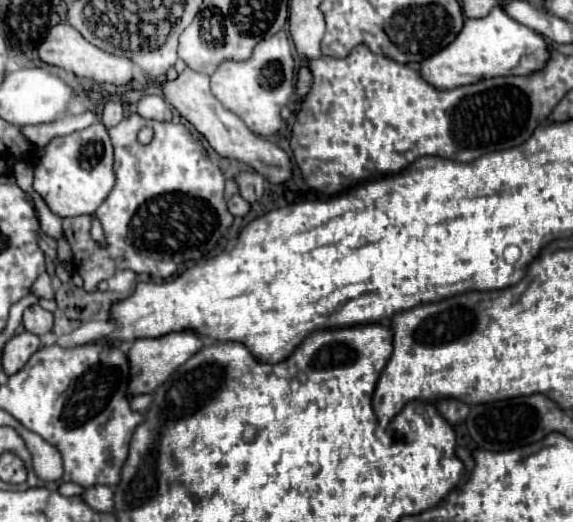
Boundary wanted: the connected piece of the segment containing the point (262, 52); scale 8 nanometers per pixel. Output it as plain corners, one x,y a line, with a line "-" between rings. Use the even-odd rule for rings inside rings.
278,32
276,36
256,44
248,60
222,62
212,74
212,94
220,104
224,104
224,108
236,112
252,132
258,136
272,136
282,126
280,110
294,92
294,68
296,62
292,58
288,36
286,32

